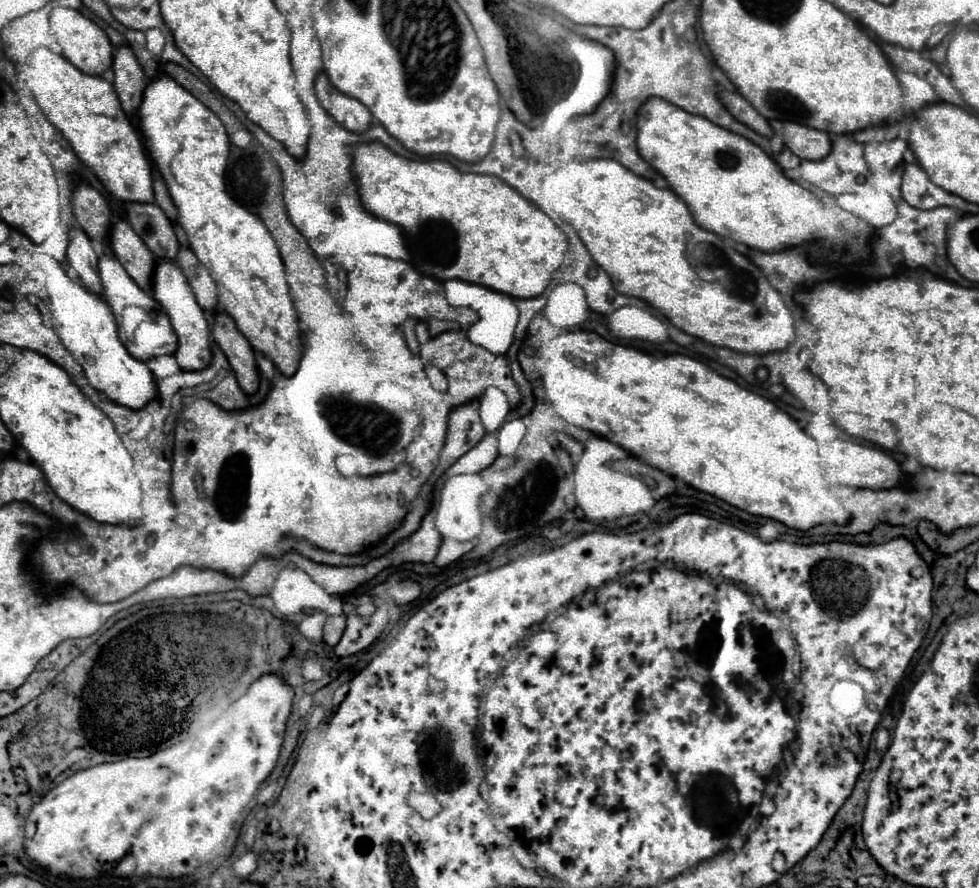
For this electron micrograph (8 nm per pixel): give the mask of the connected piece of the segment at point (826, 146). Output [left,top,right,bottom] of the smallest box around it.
[770,121,830,161]

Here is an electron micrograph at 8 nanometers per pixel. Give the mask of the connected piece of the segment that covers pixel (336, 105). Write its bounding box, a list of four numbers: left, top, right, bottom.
[314,71,372,133]

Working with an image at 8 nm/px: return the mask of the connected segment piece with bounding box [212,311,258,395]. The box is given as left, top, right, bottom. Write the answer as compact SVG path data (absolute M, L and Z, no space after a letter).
M216 311L214 315L214 327L212 337L228 357L240 387L250 395L258 389L258 371L256 371L256 359L254 351L248 345L248 339L236 329L236 323L228 313Z

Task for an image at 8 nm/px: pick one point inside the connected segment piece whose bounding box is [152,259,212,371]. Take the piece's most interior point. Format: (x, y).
(169, 287)

